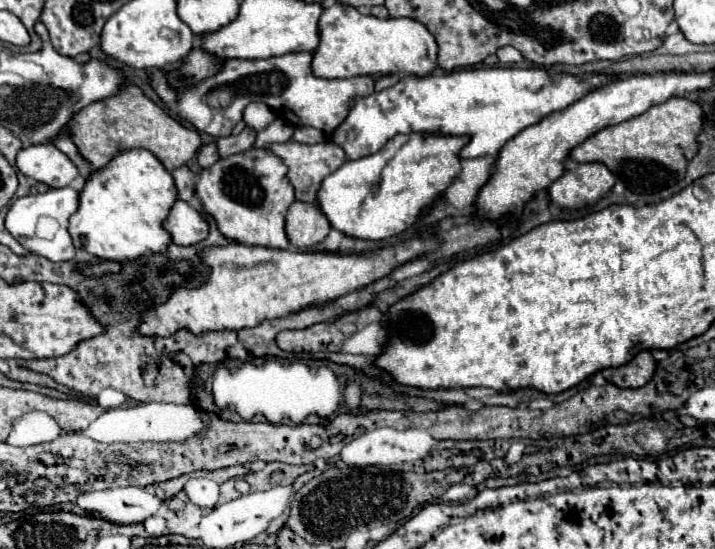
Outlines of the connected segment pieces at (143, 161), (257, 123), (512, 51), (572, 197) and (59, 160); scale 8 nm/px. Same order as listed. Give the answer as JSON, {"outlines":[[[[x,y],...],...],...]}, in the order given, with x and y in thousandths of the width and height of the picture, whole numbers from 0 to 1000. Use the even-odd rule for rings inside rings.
{"outlines":[[[[180,271],[152,293],[147,308],[133,311],[113,348],[110,381],[97,399],[97,424],[110,461],[122,461],[152,475],[186,475],[211,461],[231,461],[242,443],[239,424],[228,413],[239,373],[248,366],[248,341],[239,315],[206,271]]],[[[351,188],[340,202],[340,220],[343,220],[345,231],[351,231],[357,239],[365,239],[385,220],[385,206],[368,188]]],[[[701,86],[695,93],[695,104],[701,115],[726,115],[731,107],[731,100],[720,86]]],[[[813,297],[801,311],[790,311],[768,341],[768,362],[773,373],[804,384],[832,373],[860,337],[860,319],[838,297]]],[[[74,260],[29,271],[24,279],[24,304],[35,322],[69,341],[94,341],[110,319],[105,297]]]]}

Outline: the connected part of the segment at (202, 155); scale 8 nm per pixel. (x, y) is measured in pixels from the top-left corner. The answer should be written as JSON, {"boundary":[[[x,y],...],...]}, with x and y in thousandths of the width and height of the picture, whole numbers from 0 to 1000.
{"boundary":[[[295,260],[295,264],[284,264],[281,275],[278,275],[278,282],[276,282],[276,293],[278,293],[278,304],[281,304],[281,308],[295,304],[303,290],[306,290],[306,282],[303,282],[303,268],[301,268],[301,260]]]}

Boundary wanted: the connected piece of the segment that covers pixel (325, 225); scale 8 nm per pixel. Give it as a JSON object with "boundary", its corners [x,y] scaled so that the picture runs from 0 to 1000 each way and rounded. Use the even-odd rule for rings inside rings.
{"boundary":[[[413,366],[404,377],[399,421],[410,450],[429,457],[455,439],[457,424],[463,421],[463,406],[443,373]]]}

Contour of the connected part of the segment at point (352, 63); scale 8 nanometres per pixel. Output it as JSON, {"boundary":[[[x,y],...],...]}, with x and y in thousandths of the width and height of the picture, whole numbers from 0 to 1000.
{"boundary":[[[457,13],[446,35],[449,78],[438,97],[438,133],[455,144],[483,144],[499,137],[569,133],[580,140],[603,137],[611,126],[611,75],[600,53],[580,35],[527,35],[505,27],[497,13]]]}

